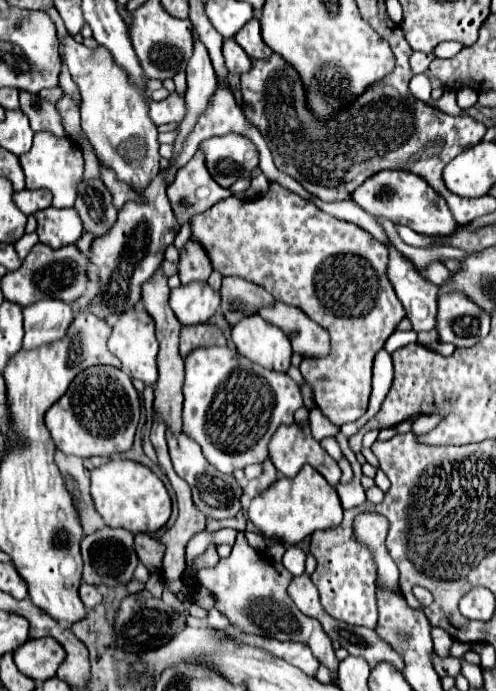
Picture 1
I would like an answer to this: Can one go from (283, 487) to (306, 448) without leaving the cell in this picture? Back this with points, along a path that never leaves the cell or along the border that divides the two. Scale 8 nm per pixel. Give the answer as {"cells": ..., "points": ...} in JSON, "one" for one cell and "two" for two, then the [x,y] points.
{"cells":"two","points":[[280,475],[284,475],[286,478],[294,478],[305,465],[310,465],[324,476],[328,484],[336,487]]}

